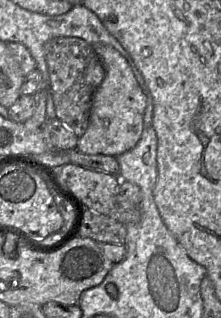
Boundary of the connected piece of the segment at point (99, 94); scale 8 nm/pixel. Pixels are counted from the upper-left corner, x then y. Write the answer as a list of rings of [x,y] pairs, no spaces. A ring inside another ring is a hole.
[[[107,44],[91,45],[100,58],[106,74],[94,92],[89,125],[86,132],[78,139],[76,149],[89,155],[104,154],[117,157],[133,149],[141,138],[147,96],[123,55]]]

